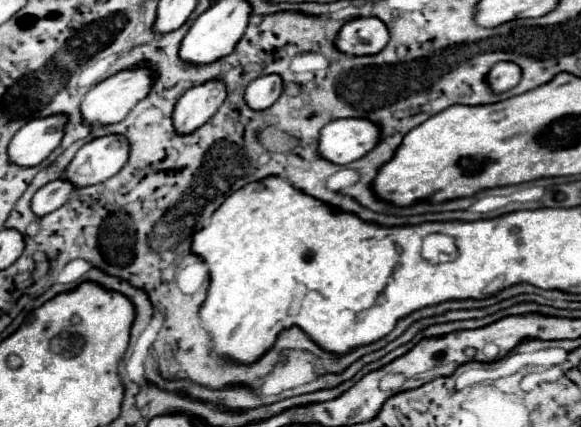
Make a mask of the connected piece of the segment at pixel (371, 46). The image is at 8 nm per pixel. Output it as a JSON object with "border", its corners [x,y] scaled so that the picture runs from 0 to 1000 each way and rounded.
{"border":[[[618,40],[597,49],[580,91],[577,110],[594,129],[645,129],[670,96],[666,63],[649,40]]]}

